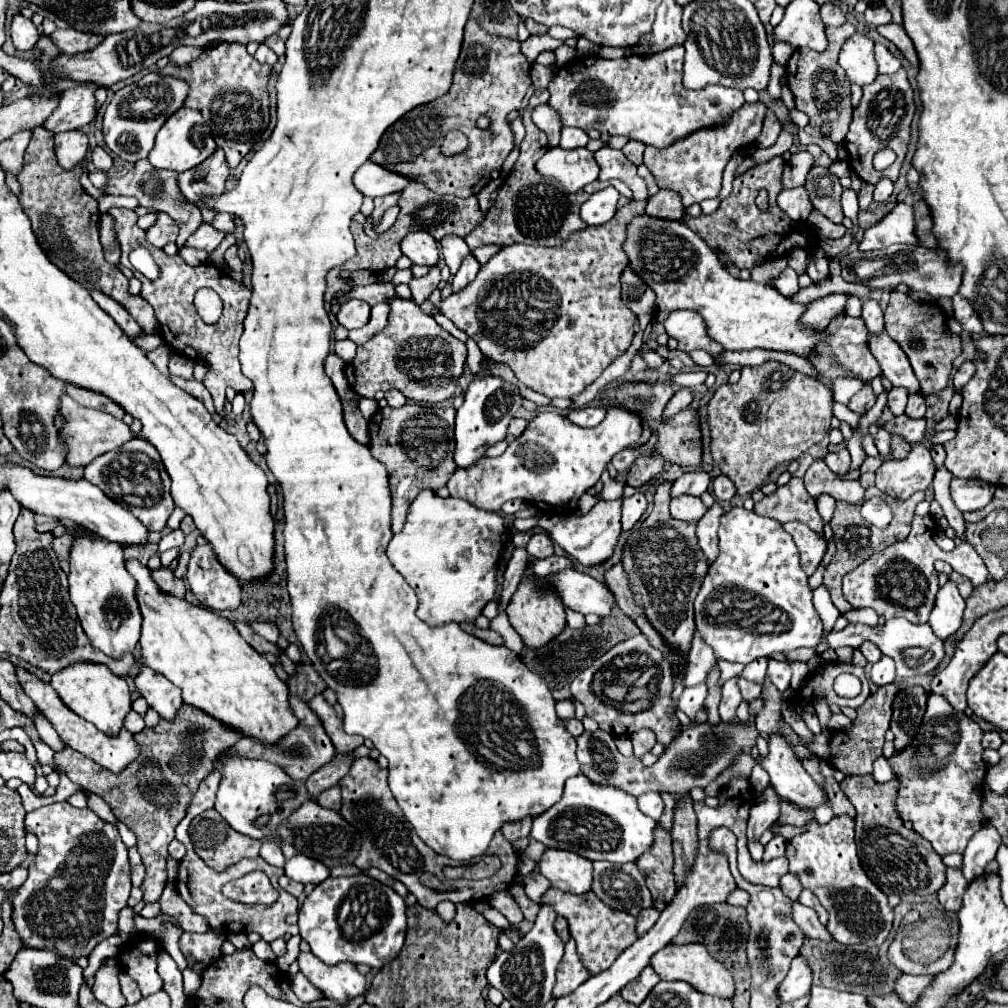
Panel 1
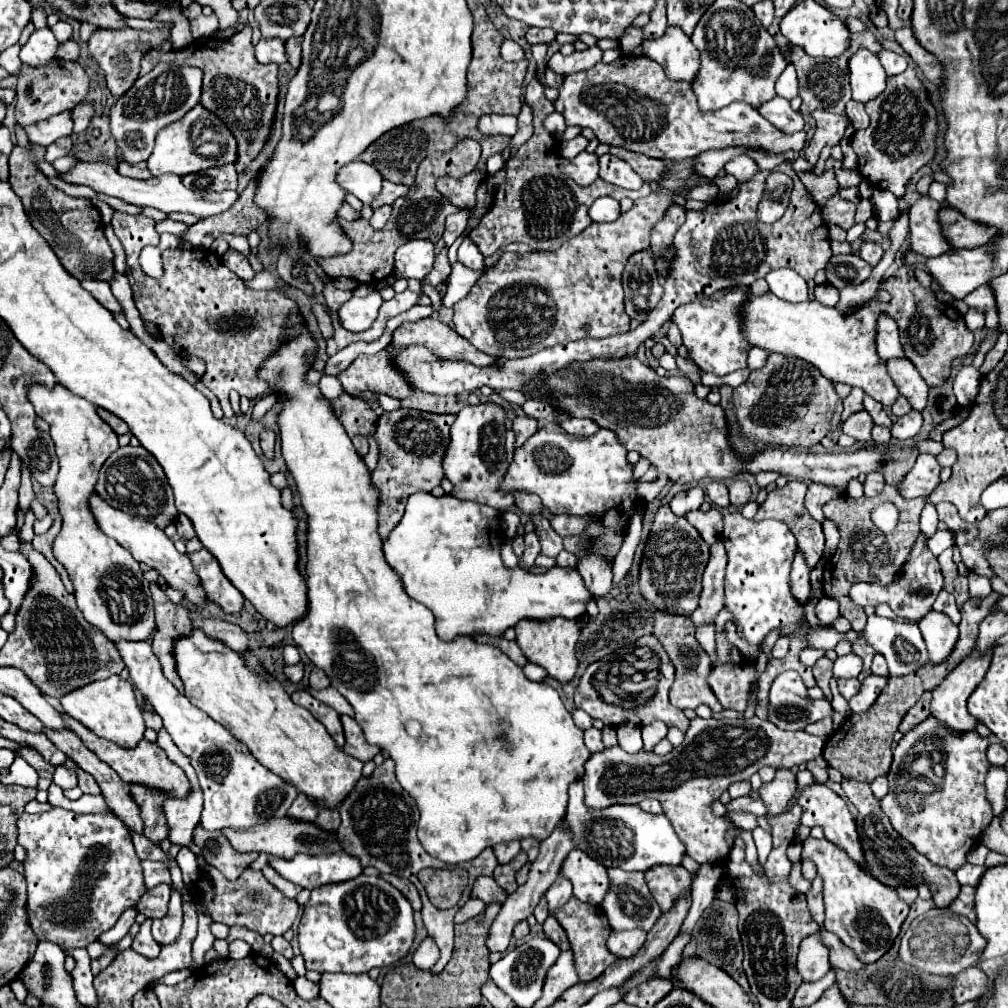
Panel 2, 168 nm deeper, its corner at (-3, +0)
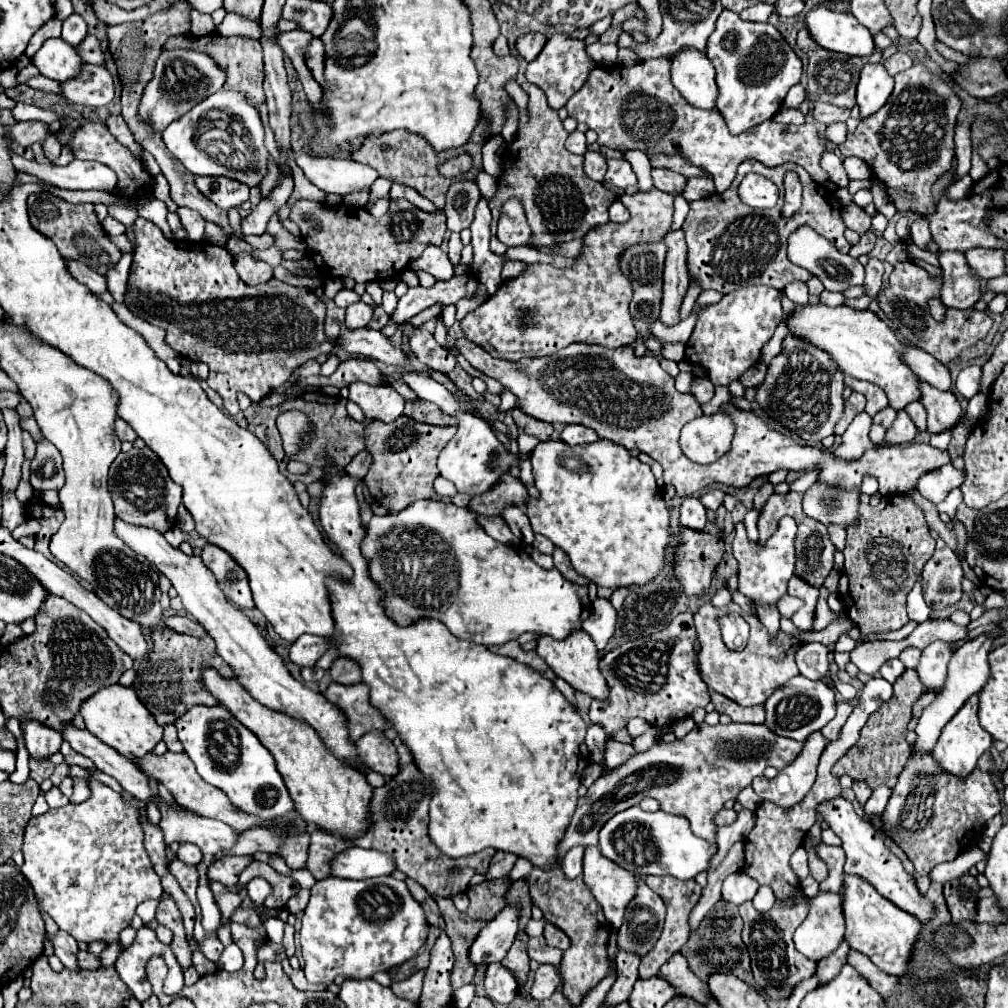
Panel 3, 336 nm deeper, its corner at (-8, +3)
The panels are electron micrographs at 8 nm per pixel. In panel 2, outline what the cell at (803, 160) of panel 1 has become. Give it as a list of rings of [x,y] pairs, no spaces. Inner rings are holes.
[[[814,110],[812,118],[816,122],[820,122],[820,126],[816,128],[816,134],[812,136],[812,140],[808,142],[806,150],[812,150],[812,154],[816,154],[816,158],[820,156],[820,150],[824,146],[834,146],[836,142],[842,140],[846,128],[848,128],[848,116],[842,114],[830,114],[826,110]]]

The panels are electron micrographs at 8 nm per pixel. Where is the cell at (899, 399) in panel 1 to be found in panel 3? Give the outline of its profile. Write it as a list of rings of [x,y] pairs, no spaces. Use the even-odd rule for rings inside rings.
[[[913,401],[913,403],[909,403],[909,405],[905,407],[905,411],[909,413],[909,417],[911,417],[911,419],[913,419],[913,423],[917,425],[917,429],[919,429],[919,431],[923,431],[923,429],[925,429],[925,417],[927,417],[927,413],[925,413],[923,405],[921,405],[919,401]]]

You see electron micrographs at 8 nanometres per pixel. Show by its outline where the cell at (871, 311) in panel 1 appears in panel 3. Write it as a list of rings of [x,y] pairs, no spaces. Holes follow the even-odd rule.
[[[903,345],[901,357],[905,359],[905,363],[911,367],[911,371],[927,381],[929,385],[941,389],[941,391],[949,391],[951,387],[951,377],[949,377],[949,369],[945,365],[941,365],[935,357],[931,357],[929,353],[913,347],[913,345]]]

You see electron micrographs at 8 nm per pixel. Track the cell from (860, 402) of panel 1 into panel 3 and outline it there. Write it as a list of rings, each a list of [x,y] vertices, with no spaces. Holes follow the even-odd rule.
[[[853,391],[851,397],[845,401],[845,413],[835,427],[835,435],[841,435],[849,427],[849,423],[855,419],[855,415],[859,415],[863,409],[865,409],[865,397],[861,393]]]

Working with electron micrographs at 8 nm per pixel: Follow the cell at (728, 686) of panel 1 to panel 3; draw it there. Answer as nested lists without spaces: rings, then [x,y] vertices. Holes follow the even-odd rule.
[[[705,601],[699,607],[699,611],[693,615],[693,619],[695,619],[695,629],[697,629],[697,635],[699,635],[699,643],[701,643],[701,653],[699,653],[701,677],[705,679],[705,683],[711,689],[725,695],[727,699],[731,699],[731,701],[735,701],[743,707],[763,705],[777,687],[781,687],[793,675],[799,675],[795,659],[793,659],[799,643],[795,639],[791,639],[789,635],[785,635],[783,631],[779,631],[779,635],[775,639],[769,639],[769,633],[759,623],[759,619],[745,613],[737,603],[731,601],[727,607],[715,609],[709,601]],[[727,613],[739,613],[751,625],[749,641],[747,641],[745,649],[741,649],[741,651],[727,649],[723,639],[721,639],[721,627],[719,627],[717,621],[719,621],[721,615],[727,615]]]

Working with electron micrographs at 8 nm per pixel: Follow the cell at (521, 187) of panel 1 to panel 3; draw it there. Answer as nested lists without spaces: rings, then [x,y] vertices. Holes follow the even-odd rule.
[[[529,81],[521,83],[521,87],[529,95],[531,119],[517,131],[513,143],[501,153],[503,173],[497,179],[497,195],[489,201],[493,215],[491,249],[495,255],[505,253],[505,245],[497,239],[497,219],[501,215],[501,203],[505,203],[505,199],[521,199],[529,227],[533,231],[533,243],[527,243],[529,247],[555,245],[583,237],[589,229],[609,221],[607,207],[617,199],[617,195],[611,193],[603,183],[593,181],[583,173],[583,157],[573,155],[565,149],[567,131],[563,129],[563,121],[559,119],[557,111],[549,107],[545,93],[539,87],[533,87]]]

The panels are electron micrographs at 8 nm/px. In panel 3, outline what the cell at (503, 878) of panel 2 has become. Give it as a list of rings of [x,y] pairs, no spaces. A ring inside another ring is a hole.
[[[501,877],[501,879],[491,879],[491,881],[479,883],[475,887],[469,887],[471,905],[469,905],[469,909],[465,913],[457,911],[457,907],[453,905],[451,899],[437,899],[439,911],[441,911],[441,915],[445,919],[445,925],[447,925],[447,935],[453,941],[453,953],[455,953],[455,967],[453,967],[453,973],[451,973],[453,991],[457,987],[463,987],[463,985],[473,981],[473,975],[475,975],[477,967],[469,959],[469,947],[473,945],[473,939],[479,935],[479,931],[485,927],[485,923],[489,923],[507,905],[507,891],[509,891],[511,885],[513,883],[511,883],[509,877]]]

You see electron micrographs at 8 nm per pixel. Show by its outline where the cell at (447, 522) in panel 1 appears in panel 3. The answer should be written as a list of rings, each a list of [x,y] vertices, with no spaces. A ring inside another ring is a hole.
[[[419,499],[397,515],[375,515],[367,525],[361,551],[369,559],[371,577],[385,591],[385,609],[389,617],[399,625],[411,623],[417,617],[435,617],[443,621],[457,639],[489,647],[517,639],[525,631],[565,639],[569,631],[581,627],[591,611],[585,587],[565,581],[557,569],[539,567],[523,549],[513,549],[489,537],[477,523],[477,513],[469,507]]]

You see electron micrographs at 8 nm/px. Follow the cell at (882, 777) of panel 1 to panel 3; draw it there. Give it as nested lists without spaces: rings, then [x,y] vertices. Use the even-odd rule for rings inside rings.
[[[877,787],[873,791],[873,795],[869,797],[867,805],[865,805],[865,815],[867,817],[881,815],[883,809],[885,809],[885,805],[887,805],[887,801],[889,801],[889,797],[891,797],[891,789],[889,787]]]

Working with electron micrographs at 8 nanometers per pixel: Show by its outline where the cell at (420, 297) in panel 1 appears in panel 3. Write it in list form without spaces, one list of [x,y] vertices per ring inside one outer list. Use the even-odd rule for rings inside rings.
[[[451,233],[451,237],[449,237],[449,251],[447,251],[447,255],[449,255],[449,259],[451,259],[451,263],[453,263],[455,267],[459,265],[461,249],[463,249],[463,245],[461,245],[461,239],[459,239],[459,233]]]

